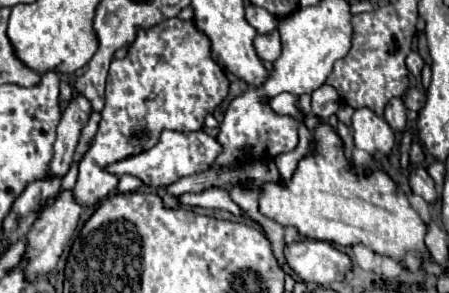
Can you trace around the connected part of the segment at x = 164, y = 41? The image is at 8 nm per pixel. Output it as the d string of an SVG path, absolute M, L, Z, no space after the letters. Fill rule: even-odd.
M175 16L159 22L157 26L151 26L149 30L137 30L137 38L131 42L125 58L111 62L105 88L105 108L101 110L101 122L93 144L79 164L79 178L73 188L75 200L83 206L97 204L111 190L115 190L119 182L115 174L107 172L107 166L131 158L133 154L141 154L141 150L153 148L159 142L161 130L201 130L205 116L223 102L227 92L229 80L219 64L213 62L211 42L205 38L205 34L201 34L201 30L197 30L197 26L193 26L193 20L181 20Z

